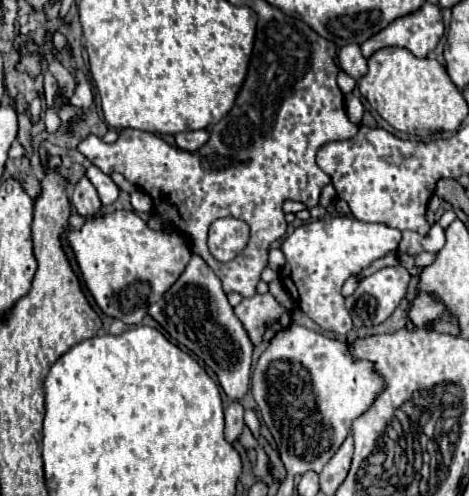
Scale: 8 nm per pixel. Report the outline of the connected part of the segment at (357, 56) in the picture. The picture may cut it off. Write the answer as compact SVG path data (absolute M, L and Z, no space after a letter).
M352 43L352 45L342 47L338 57L340 57L340 67L342 67L350 77L354 77L356 81L358 81L360 77L366 75L366 71L368 71L368 67L366 67L366 59L362 57L358 45Z

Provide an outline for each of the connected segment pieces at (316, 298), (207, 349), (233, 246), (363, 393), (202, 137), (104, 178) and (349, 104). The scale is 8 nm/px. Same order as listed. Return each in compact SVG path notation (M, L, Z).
M330 216L300 225L280 245L286 257L282 281L298 307L322 329L348 333L352 329L352 319L344 309L344 297L340 293L344 281L360 269L370 267L376 259L396 251L400 237L402 233L398 229L390 229L380 223L362 223L348 216Z
M192 253L190 263L178 281L164 293L164 297L150 305L148 315L154 317L172 339L196 353L210 369L216 371L218 381L224 393L238 401L246 395L250 385L250 365L252 365L252 341L234 313L234 307L228 303L226 293L222 291L220 279L206 265L206 261Z
M236 217L216 219L210 225L210 235L208 235L208 247L212 257L222 263L234 259L240 253L240 243L246 243L248 233L250 227L242 219Z
M290 325L288 329L276 333L252 371L252 395L260 407L266 427L276 441L288 477L292 479L294 475L304 475L310 469L320 473L320 469L344 443L354 419L364 413L368 405L372 405L380 389L384 389L384 381L376 377L376 371L372 369L372 365L368 365L368 361L356 361L350 355L346 343L328 339L300 325Z
M182 131L174 135L174 141L180 149L196 151L200 145L204 145L204 141L208 141L208 131Z
M92 165L92 167L86 171L86 177L88 177L90 183L96 187L98 197L100 197L100 201L102 201L104 205L110 205L110 203L114 203L114 201L118 199L120 189L118 189L116 183L110 179L110 175L102 173L100 169L96 169L96 167Z
M352 93L346 95L346 111L348 111L348 119L350 119L354 125L360 125L360 121L362 121L362 113L364 113L364 107L362 107L360 99L354 97Z

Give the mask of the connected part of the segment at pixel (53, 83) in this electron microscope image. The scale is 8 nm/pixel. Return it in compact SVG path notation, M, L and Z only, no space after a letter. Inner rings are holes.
M50 72L44 73L44 95L47 107L54 106L54 99L58 92L58 84L55 77Z

